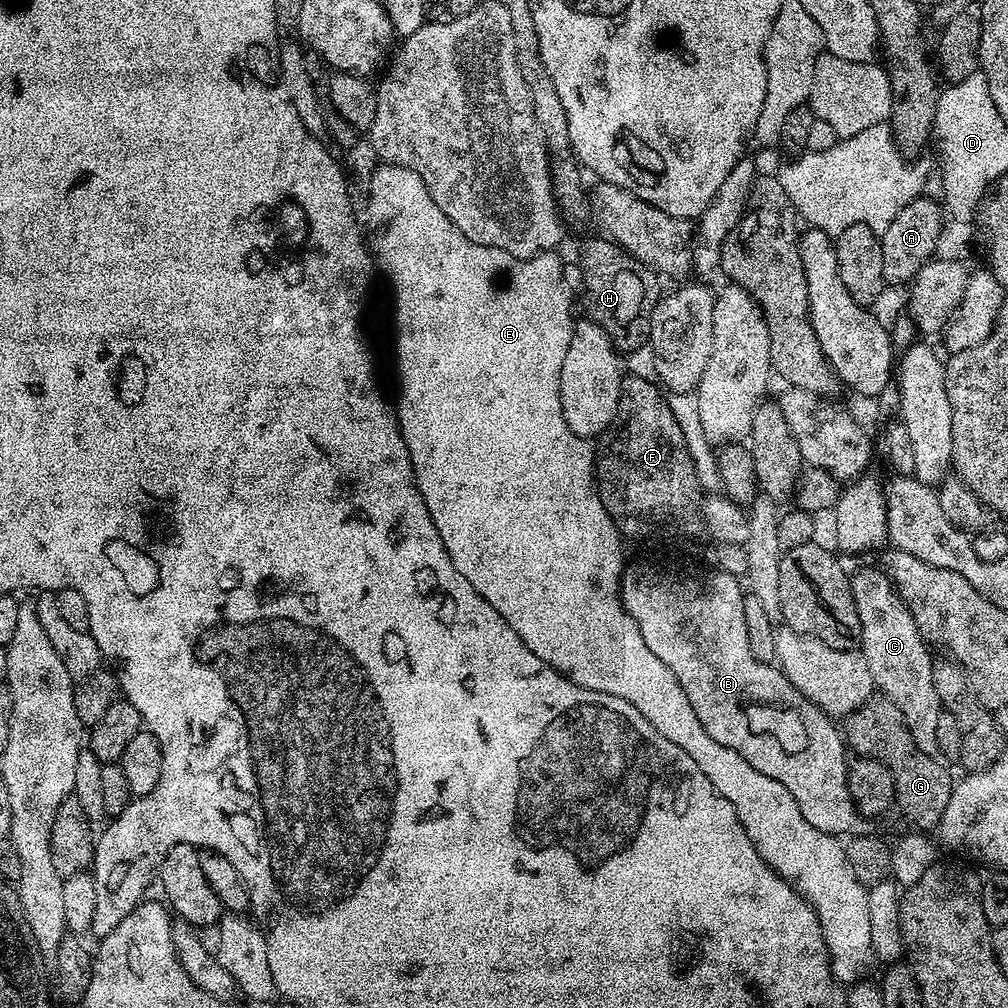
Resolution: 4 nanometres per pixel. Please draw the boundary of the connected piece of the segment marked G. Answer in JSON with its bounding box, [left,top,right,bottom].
[846,694,954,830]

